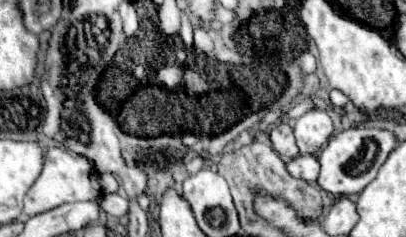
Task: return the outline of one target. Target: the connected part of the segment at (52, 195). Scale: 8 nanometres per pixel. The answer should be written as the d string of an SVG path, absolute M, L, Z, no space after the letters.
M53 147L45 155L45 165L33 187L29 189L25 197L25 213L37 215L49 209L55 209L63 203L75 203L75 201L95 201L101 197L101 185L99 185L99 175L97 169L87 161L87 157L71 153L63 147Z

